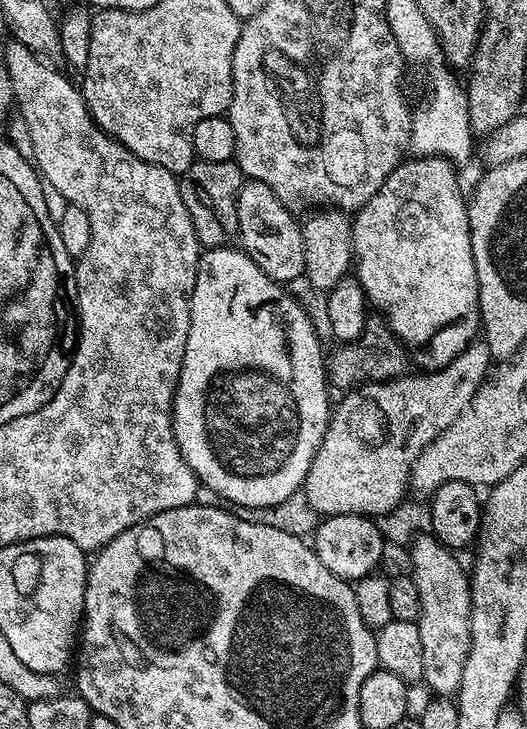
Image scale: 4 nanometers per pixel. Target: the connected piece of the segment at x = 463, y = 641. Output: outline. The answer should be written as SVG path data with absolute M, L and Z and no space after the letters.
M421 534L412 541L412 581L418 586L420 619L418 634L422 634L423 683L433 688L440 698L455 697L462 682L466 654L470 654L470 598L472 585L469 573L456 561L457 553L441 544L431 534Z

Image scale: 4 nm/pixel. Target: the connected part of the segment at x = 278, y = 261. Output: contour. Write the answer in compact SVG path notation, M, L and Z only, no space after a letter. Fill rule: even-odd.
M245 179L244 185L238 190L238 244L246 255L255 262L271 280L281 286L286 286L294 278L303 276L306 266L306 254L302 250L301 221L295 220L293 209L287 208L266 186L266 182Z

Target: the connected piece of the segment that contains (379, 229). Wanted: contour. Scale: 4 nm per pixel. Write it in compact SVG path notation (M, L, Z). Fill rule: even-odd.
M420 156L419 158L405 159L382 182L378 194L370 198L355 213L352 220L352 255L354 257L354 276L360 281L360 286L367 296L367 303L377 308L381 312L383 319L389 328L392 329L393 336L404 345L410 353L410 360L413 365L417 364L420 370L435 370L445 368L462 350L466 350L473 340L477 339L481 331L480 326L480 303L478 302L478 278L476 277L476 267L474 266L474 254L472 253L472 243L470 242L470 226L468 225L468 205L466 196L460 193L460 184L456 181L456 172L452 169L453 161L442 156Z

